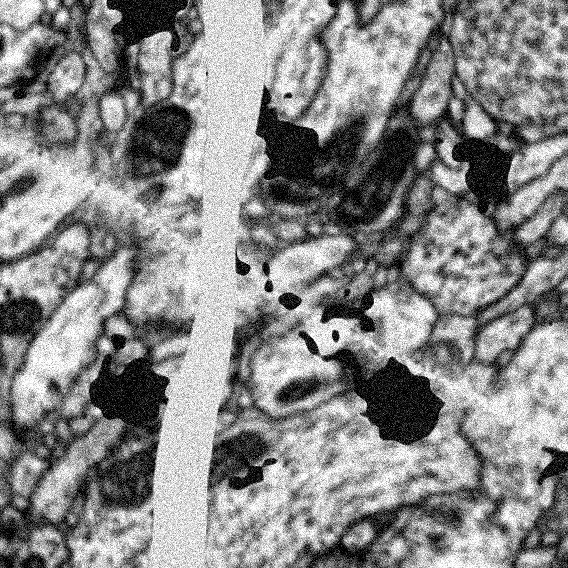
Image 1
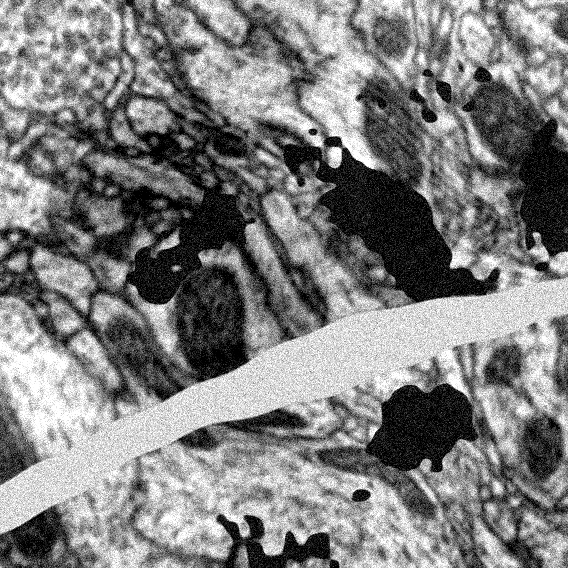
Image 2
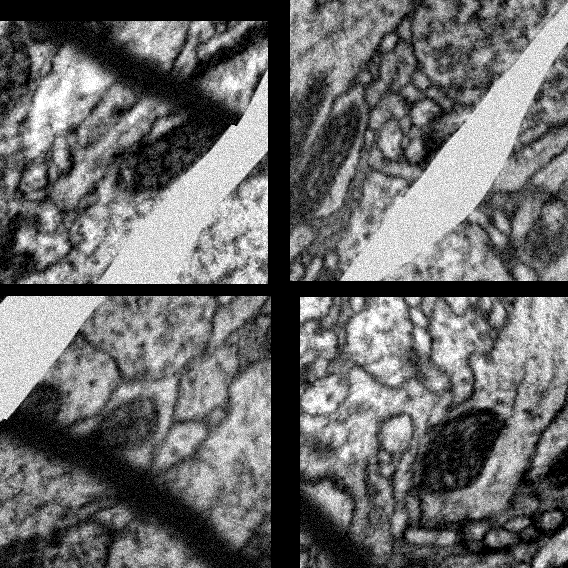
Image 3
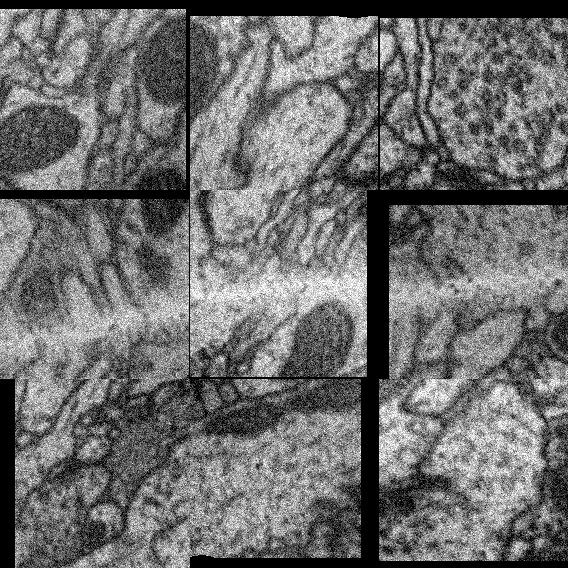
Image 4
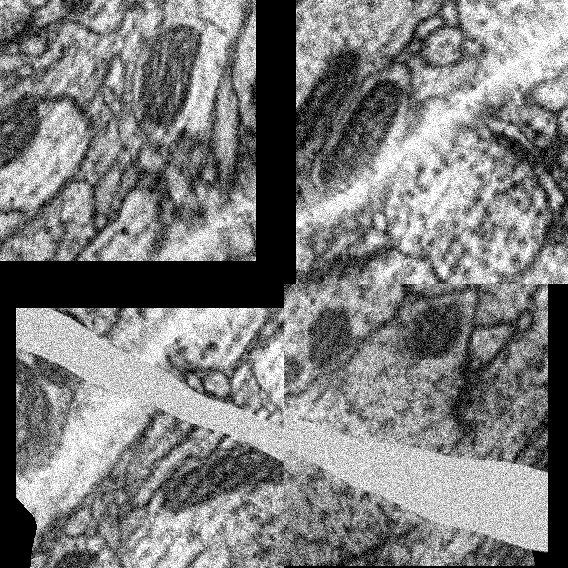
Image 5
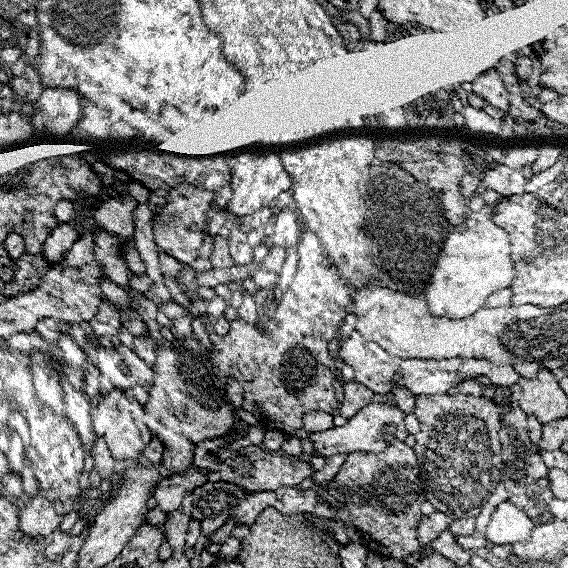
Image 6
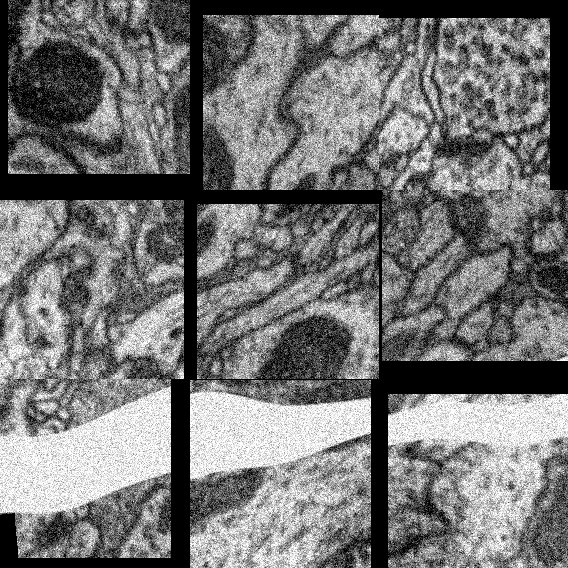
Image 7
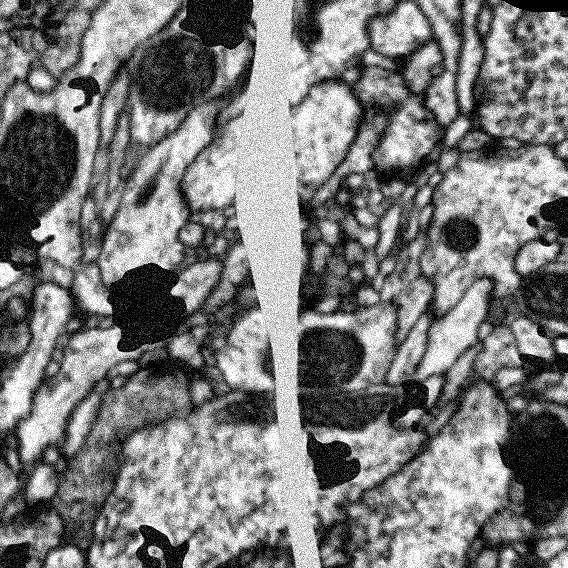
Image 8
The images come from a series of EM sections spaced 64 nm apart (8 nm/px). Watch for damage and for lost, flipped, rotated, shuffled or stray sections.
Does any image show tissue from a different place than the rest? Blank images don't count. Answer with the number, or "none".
6

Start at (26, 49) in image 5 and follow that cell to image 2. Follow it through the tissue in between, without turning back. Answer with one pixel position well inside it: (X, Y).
(475, 39)

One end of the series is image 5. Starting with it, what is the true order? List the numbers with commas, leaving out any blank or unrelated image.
5, 3, 1, 2, 7, 4, 8

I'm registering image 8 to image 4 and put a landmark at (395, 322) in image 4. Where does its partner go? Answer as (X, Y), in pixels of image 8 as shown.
(389, 325)

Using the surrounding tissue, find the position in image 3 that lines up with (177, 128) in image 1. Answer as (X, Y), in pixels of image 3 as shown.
(482, 435)

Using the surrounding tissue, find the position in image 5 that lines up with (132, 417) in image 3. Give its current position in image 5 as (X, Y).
(429, 328)

